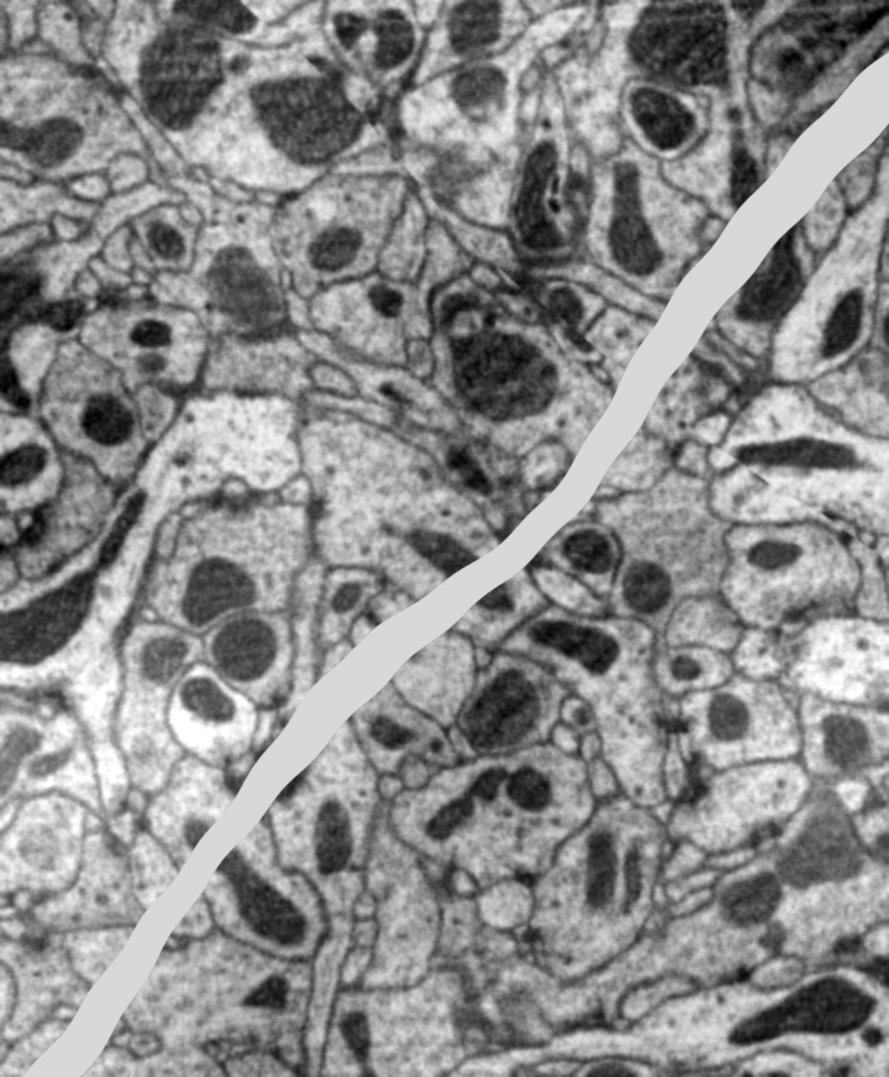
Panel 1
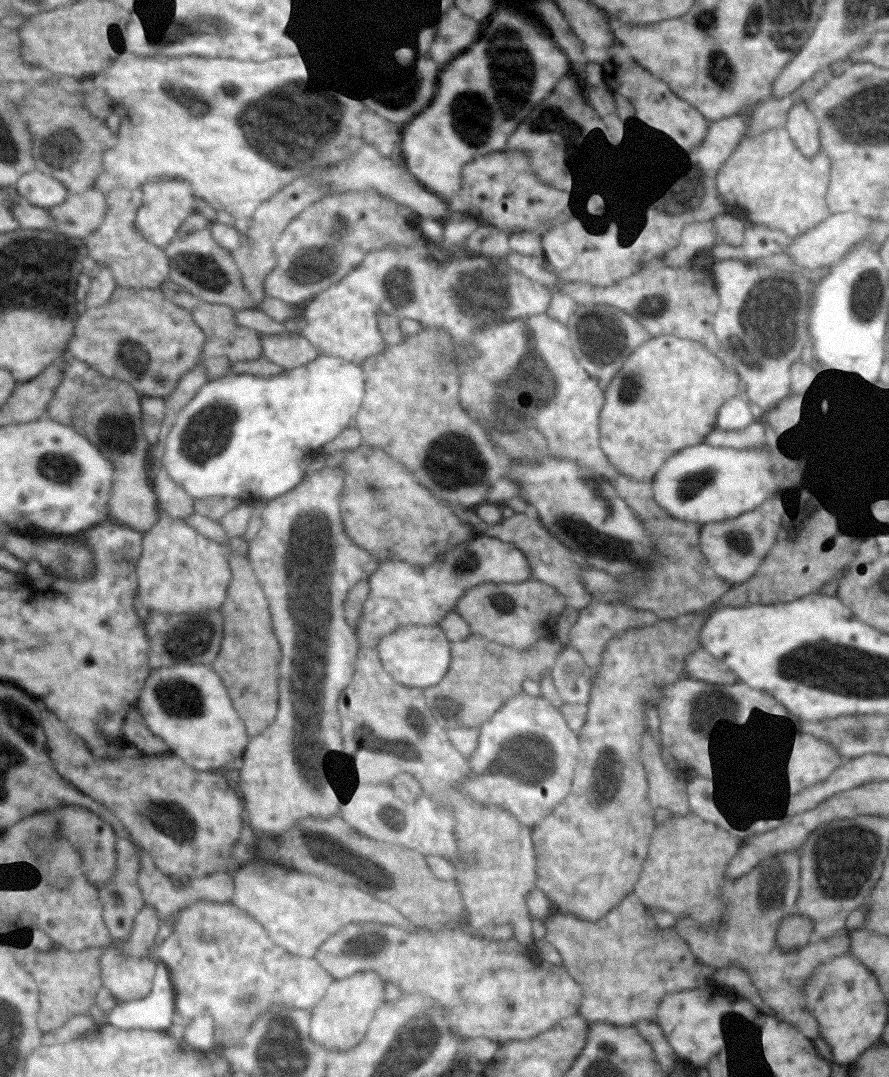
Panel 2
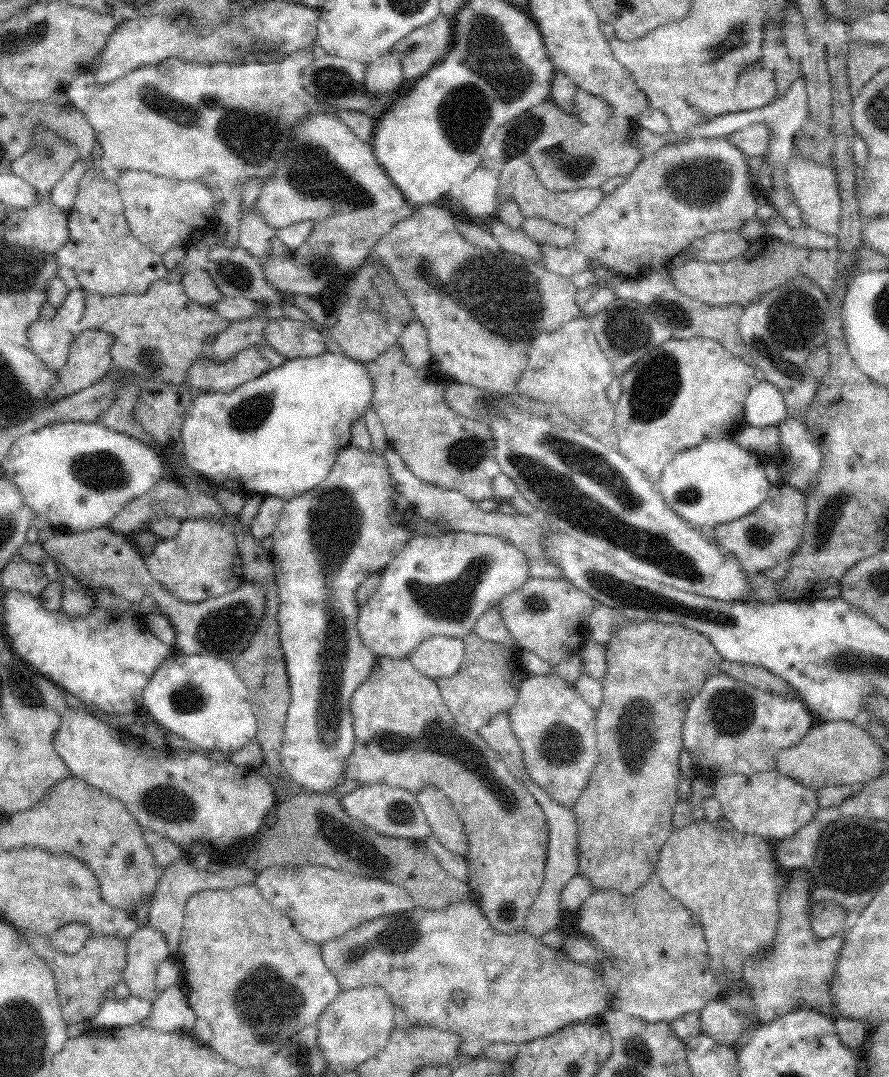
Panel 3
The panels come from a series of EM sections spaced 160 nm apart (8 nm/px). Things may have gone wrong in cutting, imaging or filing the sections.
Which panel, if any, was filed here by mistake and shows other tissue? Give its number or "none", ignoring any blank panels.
none

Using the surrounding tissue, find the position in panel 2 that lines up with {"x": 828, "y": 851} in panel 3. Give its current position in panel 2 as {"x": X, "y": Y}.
{"x": 810, "y": 858}

